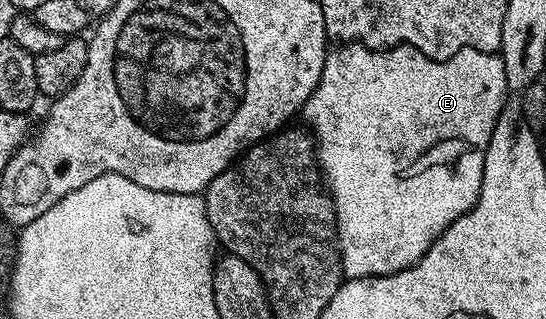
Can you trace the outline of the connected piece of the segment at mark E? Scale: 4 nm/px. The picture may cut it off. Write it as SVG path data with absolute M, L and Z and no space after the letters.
M352 41L328 52L319 85L311 93L303 108L304 122L311 132L317 149L317 164L321 167L323 182L333 197L333 208L337 214L337 244L341 247L341 270L346 280L369 279L373 275L394 275L396 271L415 265L431 249L431 245L459 217L473 208L483 185L483 161L487 157L487 145L491 133L505 105L507 88L505 70L500 54L465 47L456 51L449 59L432 59L414 47L400 46L374 49Z

